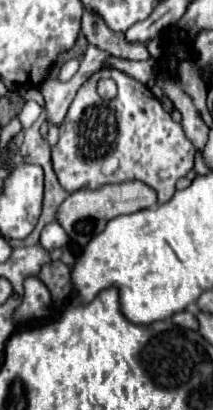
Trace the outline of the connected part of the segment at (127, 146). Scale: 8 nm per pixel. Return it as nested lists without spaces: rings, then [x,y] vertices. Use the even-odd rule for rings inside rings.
[[[102,68],[82,84],[74,102],[70,104],[66,122],[60,126],[60,140],[56,148],[52,148],[52,164],[54,164],[54,172],[58,176],[60,186],[68,192],[86,190],[86,188],[98,190],[106,184],[124,184],[130,180],[140,180],[148,184],[150,188],[154,188],[158,194],[158,204],[164,204],[176,192],[176,182],[194,168],[194,154],[196,154],[196,148],[186,138],[182,124],[172,120],[172,116],[162,108],[160,100],[150,92],[146,84],[130,78],[128,74],[116,68]],[[102,78],[112,78],[118,84],[118,96],[114,100],[102,100],[96,94],[96,84]],[[108,154],[116,154],[120,160],[116,176],[104,176],[100,172],[100,166]]]

